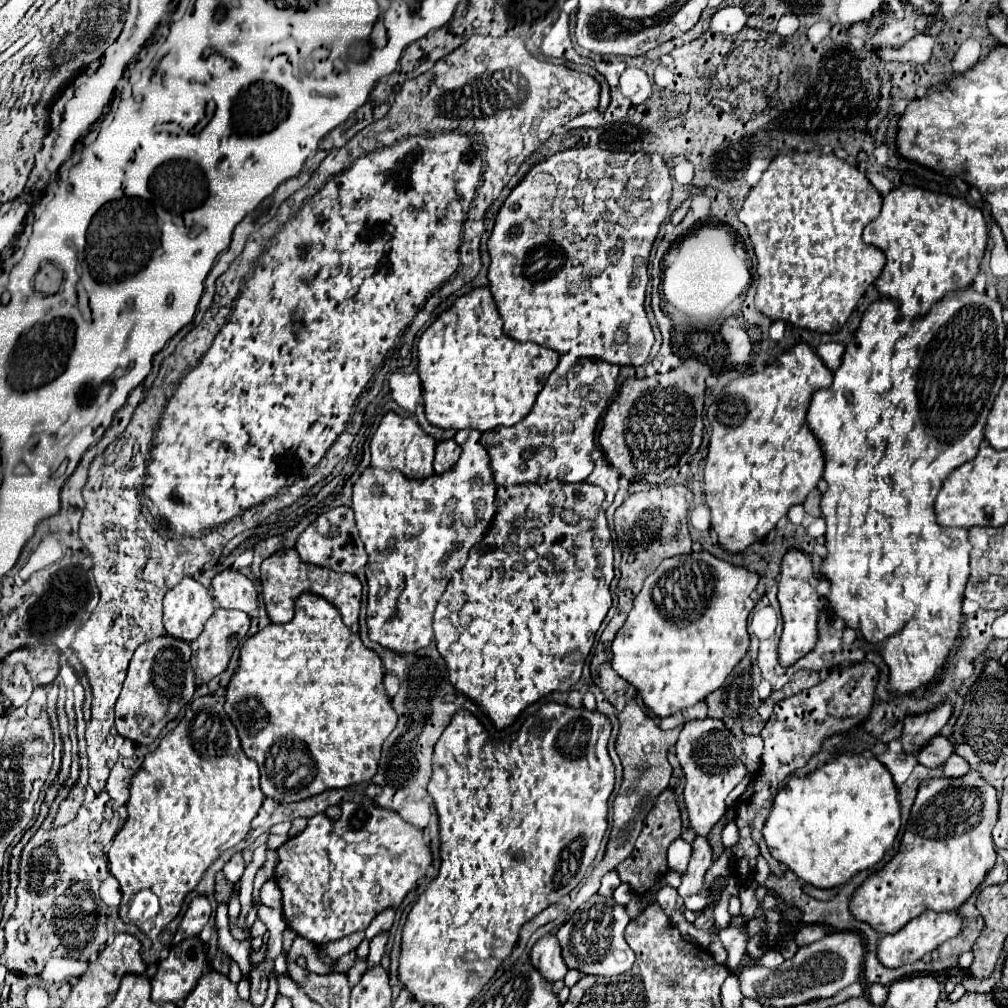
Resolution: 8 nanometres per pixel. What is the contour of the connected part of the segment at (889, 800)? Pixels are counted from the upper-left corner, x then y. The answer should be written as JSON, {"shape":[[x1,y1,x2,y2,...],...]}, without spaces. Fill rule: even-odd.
{"shape":[[844,753,806,777,792,777,776,795,770,817,764,825,764,839,772,857,794,871,802,881,832,889,848,883,858,871,874,867,894,845,900,831,898,789,890,771,868,753]]}

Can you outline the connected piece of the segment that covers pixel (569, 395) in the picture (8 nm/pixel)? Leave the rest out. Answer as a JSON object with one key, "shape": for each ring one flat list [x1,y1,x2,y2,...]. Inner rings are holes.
{"shape":[[562,357,560,363,558,363,558,367,550,373,550,377,548,377,546,385,542,387,542,391,538,393,532,411,526,415,526,419,522,419,522,423,516,423,514,427,496,427,494,431,484,431,484,433,482,433,482,445,484,445,484,449,488,451,490,467,492,467,492,471,494,471,496,483,498,483,498,485,516,485,516,483,544,483,544,481,554,481,554,479,556,479,556,481,562,481,562,483,582,483,582,481,586,481,586,477,588,477,588,475,592,473,592,469,594,469,592,453,594,453,594,449,596,449,596,443,594,443,594,439,596,439,596,427,598,427,598,421,600,421,602,413,604,413,604,411,608,409,608,405,610,405,612,393,616,393,618,371,620,371,618,365,606,363,606,361,602,361,602,359,578,359,578,361,572,365,572,363,566,363,566,357],[596,381,602,381,604,391,600,391,600,393,592,391,592,387,594,387]]}

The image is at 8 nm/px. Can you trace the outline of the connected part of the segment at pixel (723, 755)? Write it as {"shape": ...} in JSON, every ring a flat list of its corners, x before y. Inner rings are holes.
{"shape":[[694,719,688,721,674,745,676,757,686,775,684,801,690,815,690,827,698,835,708,835,710,829,726,813,726,797,748,775,744,765,744,749,736,735,720,723,720,719]]}

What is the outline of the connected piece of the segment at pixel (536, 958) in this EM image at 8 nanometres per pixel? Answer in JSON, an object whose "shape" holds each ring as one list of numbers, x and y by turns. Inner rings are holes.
{"shape":[[548,933,540,937,532,951,530,951,530,963,548,979,548,981,560,981,564,979,568,967,562,959,562,949,558,947,558,937]]}

